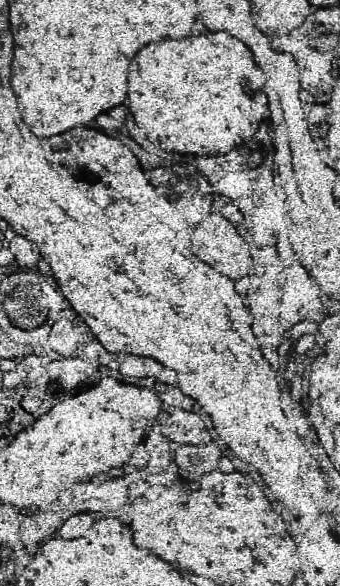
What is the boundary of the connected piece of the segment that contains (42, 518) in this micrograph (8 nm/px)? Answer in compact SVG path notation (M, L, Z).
M44 511L36 517L26 517L20 529L20 543L28 551L30 547L36 547L44 543L48 537L52 537L58 531L60 517L52 511Z

